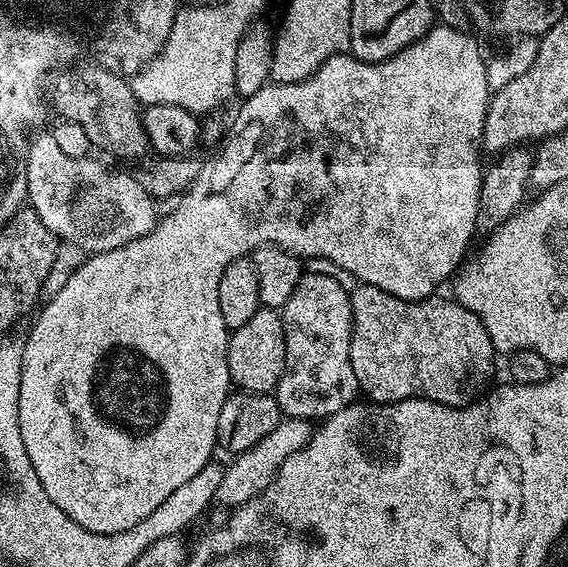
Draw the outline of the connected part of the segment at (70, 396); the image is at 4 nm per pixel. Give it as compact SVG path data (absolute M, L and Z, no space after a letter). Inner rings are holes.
M439 23L428 29L421 39L417 39L409 47L397 51L397 55L393 55L384 61L362 61L351 56L350 52L338 53L329 59L325 59L325 63L321 63L321 67L316 73L309 75L309 79L297 83L285 83L284 85L278 83L264 85L262 89L258 89L255 94L242 102L243 106L240 107L239 114L235 117L235 125L239 130L231 138L228 136L222 142L222 145L224 144L223 150L216 157L211 157L207 162L202 162L199 165L199 174L195 176L195 181L189 186L186 193L178 198L179 206L168 217L167 214L160 216L159 220L155 222L153 231L149 231L149 235L141 235L139 239L133 239L131 243L125 243L123 247L117 247L113 251L88 256L83 266L73 275L73 279L69 279L69 283L65 283L65 287L61 287L61 291L57 291L57 295L46 298L45 304L38 310L34 320L30 322L30 324L32 323L31 330L28 331L27 337L25 336L23 341L19 426L21 427L21 439L25 442L25 452L29 454L29 463L33 463L33 471L37 471L37 479L41 479L41 487L45 487L45 495L49 495L49 499L53 499L53 503L57 503L57 507L61 507L61 511L65 511L65 515L69 515L69 519L73 519L73 523L81 523L81 527L85 527L94 533L129 531L129 527L137 527L137 523L141 523L141 519L145 519L153 511L157 511L157 507L161 507L161 503L165 503L165 499L169 499L169 495L173 495L173 491L177 491L177 487L189 483L189 479L193 479L193 475L197 475L197 471L201 471L201 467L212 464L211 452L217 449L217 421L221 416L222 404L225 403L228 394L233 389L231 376L229 375L229 363L227 362L229 331L225 327L225 319L221 319L221 303L217 303L217 283L221 283L221 274L225 272L225 267L229 267L229 263L233 263L239 257L247 257L255 250L260 249L262 245L275 245L278 249L289 251L300 259L313 257L329 259L329 263L337 263L337 267L349 271L349 275L353 275L356 282L381 287L381 291L389 291L406 301L421 301L424 297L430 297L438 290L435 289L438 285L443 285L446 281L448 284L452 280L453 274L462 266L469 250L472 248L471 236L476 236L477 233L475 224L479 214L481 183L483 182L485 168L484 162L479 162L479 153L481 154L488 103L483 97L483 88L487 86L487 61L474 39L476 40L470 32L462 33Z

